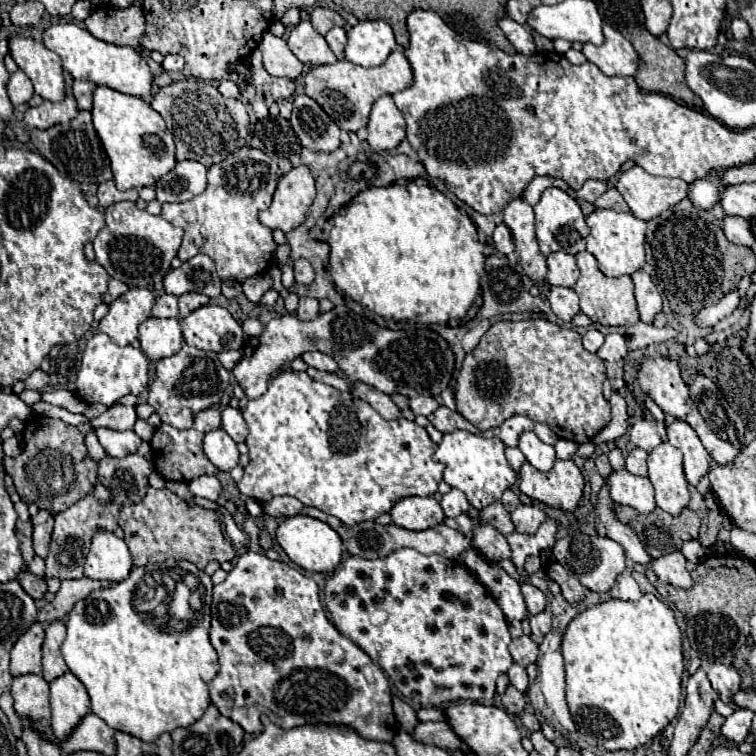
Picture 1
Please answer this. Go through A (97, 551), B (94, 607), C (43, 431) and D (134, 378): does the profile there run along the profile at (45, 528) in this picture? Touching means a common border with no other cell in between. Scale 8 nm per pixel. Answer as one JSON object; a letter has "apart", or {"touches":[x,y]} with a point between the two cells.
{"A":"apart","B":"apart","C":{"touches":[47,510]},"D":"apart"}

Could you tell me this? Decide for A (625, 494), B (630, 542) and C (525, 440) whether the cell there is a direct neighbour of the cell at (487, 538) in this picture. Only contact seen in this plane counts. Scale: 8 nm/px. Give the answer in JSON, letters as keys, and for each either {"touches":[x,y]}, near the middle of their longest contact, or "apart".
{"A":"apart","B":"apart","C":"apart"}

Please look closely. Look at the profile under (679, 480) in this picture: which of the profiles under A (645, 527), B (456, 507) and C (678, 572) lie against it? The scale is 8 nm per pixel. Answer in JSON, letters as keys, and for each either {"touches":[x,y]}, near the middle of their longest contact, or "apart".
{"A":{"touches":[671,513]},"B":"apart","C":"apart"}

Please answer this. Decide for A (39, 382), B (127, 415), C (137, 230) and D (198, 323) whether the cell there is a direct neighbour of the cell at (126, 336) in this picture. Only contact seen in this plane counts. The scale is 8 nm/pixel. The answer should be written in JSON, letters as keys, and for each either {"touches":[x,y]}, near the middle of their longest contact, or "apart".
{"A":"apart","B":"apart","C":{"touches":[145,287]},"D":"apart"}

